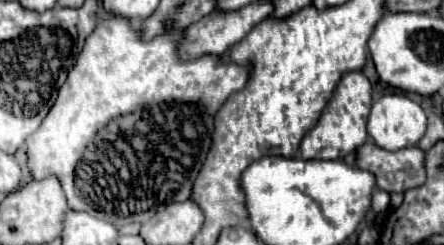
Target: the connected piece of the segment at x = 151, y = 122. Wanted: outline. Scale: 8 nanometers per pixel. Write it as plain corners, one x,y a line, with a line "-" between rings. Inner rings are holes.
111,16
101,20
85,42
75,66
69,70
67,82
59,88
55,106
41,128
27,138
33,178
41,180
55,174
65,184
71,210
85,210
91,216
123,226
147,222
155,216
157,208
191,198
193,182
211,148
215,114
233,92
245,88
251,64
225,62
217,54
183,60
179,56
183,38
185,30
175,28
173,20
165,20
165,34
143,40
141,28
129,18

